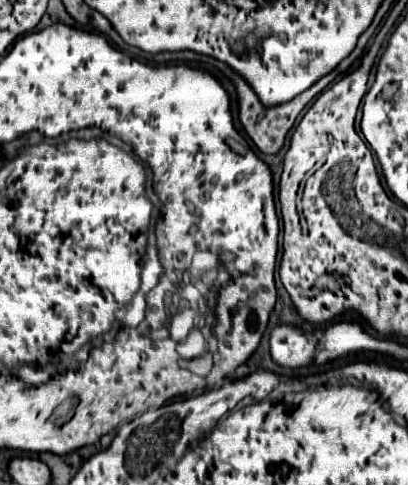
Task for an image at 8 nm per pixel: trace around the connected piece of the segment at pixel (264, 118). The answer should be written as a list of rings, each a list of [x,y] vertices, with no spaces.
[[[228,67],[228,79],[236,85],[238,103],[240,103],[240,121],[242,121],[246,133],[250,135],[250,139],[256,143],[256,147],[258,147],[262,153],[268,153],[268,155],[276,153],[276,151],[282,147],[282,143],[284,143],[284,139],[286,139],[286,133],[292,129],[298,113],[304,109],[304,101],[296,101],[296,97],[294,97],[294,99],[288,101],[288,103],[274,105],[274,107],[264,107],[264,105],[260,103],[260,99],[256,97],[254,89],[252,89],[232,67]]]

